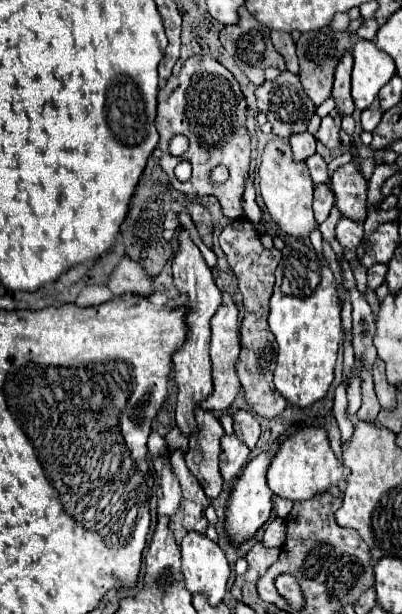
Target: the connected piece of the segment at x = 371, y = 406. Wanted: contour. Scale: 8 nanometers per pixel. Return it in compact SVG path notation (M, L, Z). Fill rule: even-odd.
M362 369L362 407L358 409L358 419L362 421L370 421L370 423L378 423L378 411L380 411L380 403L374 391L374 381L372 375L368 371Z

